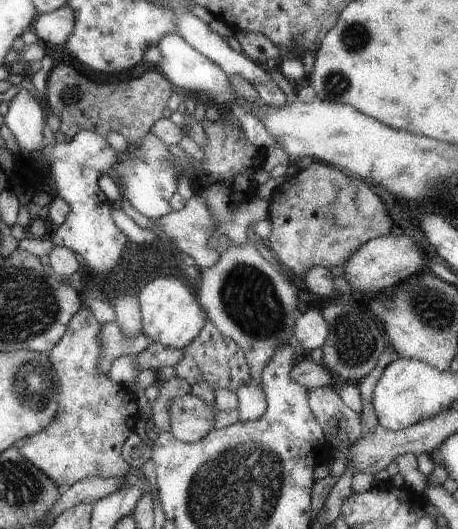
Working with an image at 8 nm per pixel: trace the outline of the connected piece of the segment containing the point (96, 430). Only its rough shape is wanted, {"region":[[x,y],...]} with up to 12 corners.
{"region":[[81,305],[47,352],[54,417],[20,455],[59,490],[131,469],[128,387],[98,371]]}

